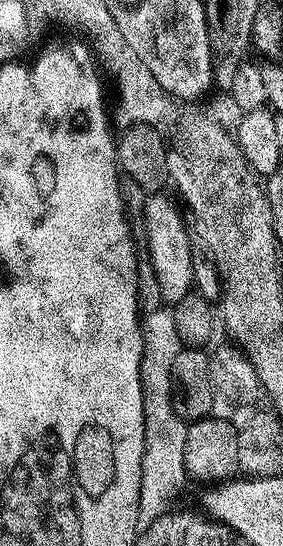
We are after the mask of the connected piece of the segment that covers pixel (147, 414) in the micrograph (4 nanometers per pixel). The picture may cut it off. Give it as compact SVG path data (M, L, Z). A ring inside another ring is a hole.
M163 310L167 311L151 311L148 315L144 314L141 319L142 351L139 361L139 380L143 386L143 464L139 490L139 517L143 521L153 520L164 514L174 504L171 502L182 493L183 485L187 485L189 481L183 465L188 424L173 409L171 400L171 366L175 359L180 358L181 344L175 328L174 310Z

